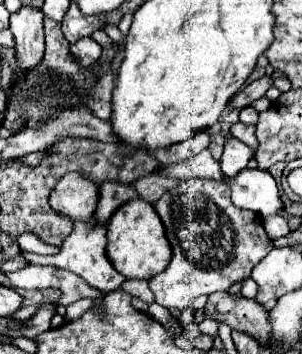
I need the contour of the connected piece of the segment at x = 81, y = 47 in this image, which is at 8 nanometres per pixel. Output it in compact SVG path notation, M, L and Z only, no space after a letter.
M84 37L72 45L72 53L82 65L90 65L92 61L96 61L96 57L102 55L102 45L98 45L92 37Z

